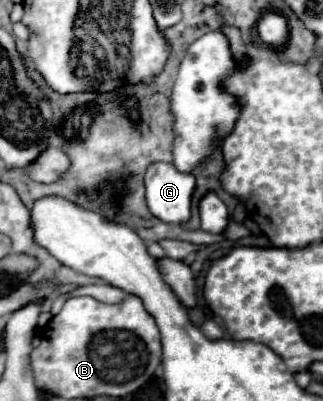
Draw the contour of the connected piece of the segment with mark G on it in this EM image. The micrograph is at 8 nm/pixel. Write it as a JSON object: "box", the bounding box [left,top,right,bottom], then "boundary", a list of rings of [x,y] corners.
{"box":[144,162,196,224],"boundary":[[[168,162],[150,164],[144,176],[146,202],[150,212],[168,224],[184,224],[190,220],[192,194],[196,176],[184,174]]]}

